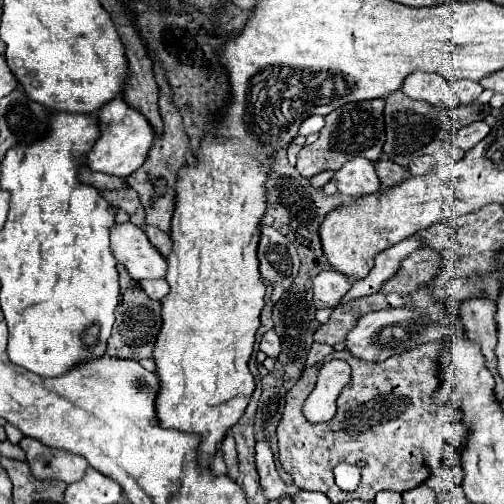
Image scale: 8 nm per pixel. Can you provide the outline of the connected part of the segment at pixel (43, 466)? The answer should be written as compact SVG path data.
M24 437L18 445L24 449L32 477L38 481L58 479L64 483L74 483L80 481L86 473L88 461L84 461L84 457L76 457L62 449L46 447L32 437Z

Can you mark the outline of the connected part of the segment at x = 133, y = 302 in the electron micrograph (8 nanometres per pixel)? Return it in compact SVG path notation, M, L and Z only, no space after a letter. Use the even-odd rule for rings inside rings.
M118 265L118 273L120 273L120 295L122 295L122 299L120 299L120 305L116 307L116 321L114 321L112 335L108 339L106 355L110 355L110 357L132 357L132 359L140 361L140 359L152 357L156 337L158 337L158 331L162 327L160 303L152 301L140 289L140 285L130 277L130 273L124 269L124 265Z

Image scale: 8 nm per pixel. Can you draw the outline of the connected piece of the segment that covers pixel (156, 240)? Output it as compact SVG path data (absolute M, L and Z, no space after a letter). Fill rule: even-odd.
M146 225L144 231L146 231L150 243L152 243L152 245L154 245L154 247L164 255L164 257L168 257L170 251L172 251L172 237L170 237L168 233L156 229L156 227L150 227L150 225Z

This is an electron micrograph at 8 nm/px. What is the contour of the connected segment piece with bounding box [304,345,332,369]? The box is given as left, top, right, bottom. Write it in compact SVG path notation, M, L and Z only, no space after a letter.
M312 345L308 357L306 357L306 363L304 363L304 369L308 369L312 363L318 363L322 361L326 355L332 353L332 347L330 345Z

